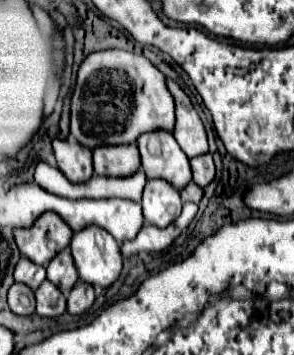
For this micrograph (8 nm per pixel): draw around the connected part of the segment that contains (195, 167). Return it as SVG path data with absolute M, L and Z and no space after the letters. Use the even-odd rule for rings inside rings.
M211 154L195 156L191 160L191 170L193 170L193 182L199 184L201 188L207 186L215 178L215 164L213 164Z

